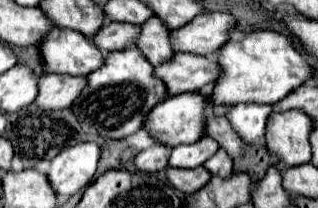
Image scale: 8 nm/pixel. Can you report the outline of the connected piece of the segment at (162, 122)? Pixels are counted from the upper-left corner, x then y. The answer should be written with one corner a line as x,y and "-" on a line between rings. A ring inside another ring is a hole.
200,93
168,97
146,115
142,127
166,147
196,143
204,135
206,107
208,101

